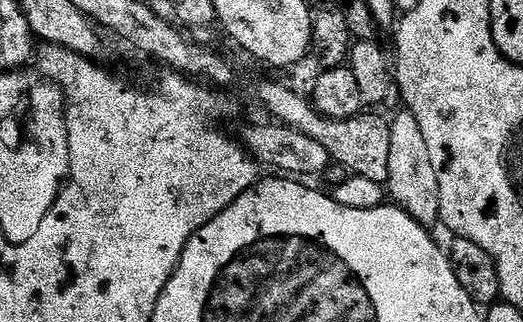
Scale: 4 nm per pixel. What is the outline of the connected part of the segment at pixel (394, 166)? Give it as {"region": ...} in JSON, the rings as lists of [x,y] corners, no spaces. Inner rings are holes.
{"region":[[[409,112],[402,113],[389,122],[389,176],[385,186],[390,201],[406,210],[409,216],[424,224],[438,223],[439,185],[437,172],[433,172],[433,160],[429,160],[429,147],[425,144],[425,136],[421,136],[421,128],[414,116]]]}

